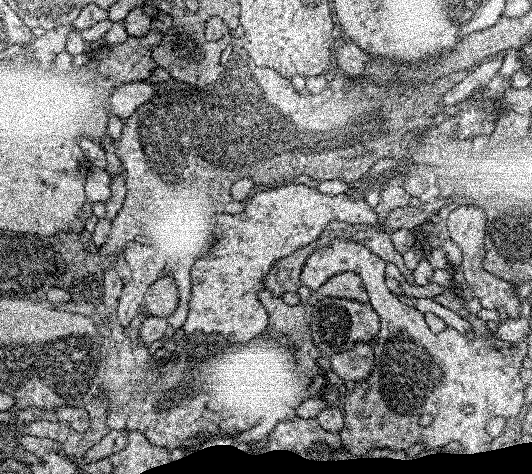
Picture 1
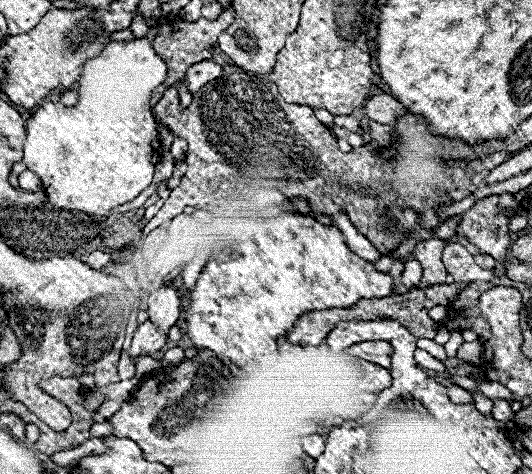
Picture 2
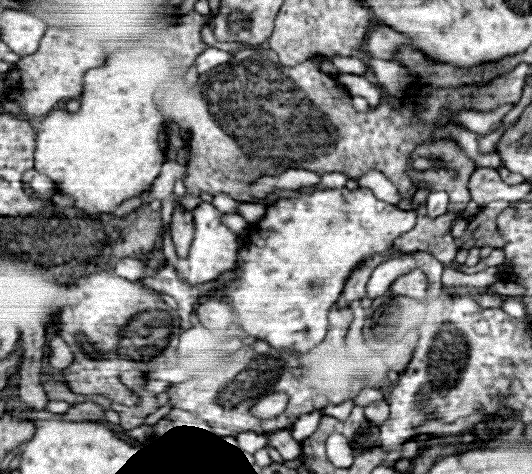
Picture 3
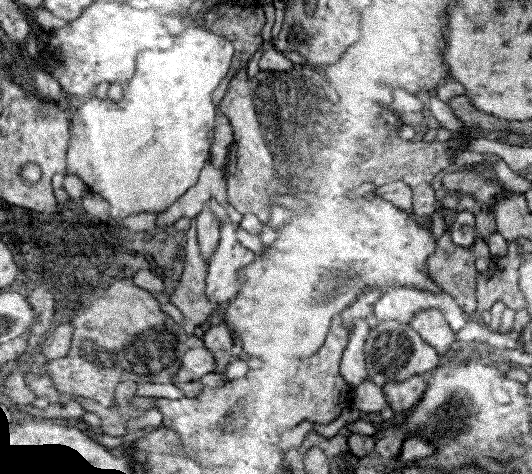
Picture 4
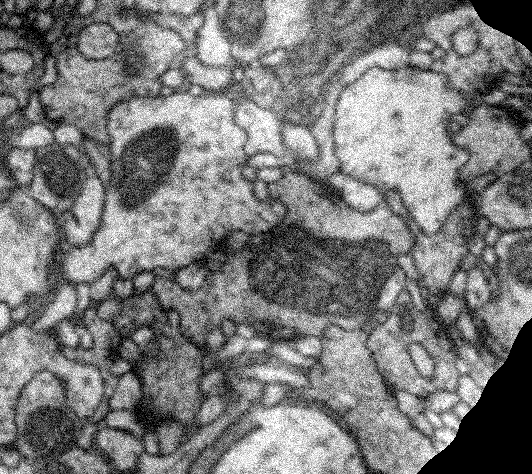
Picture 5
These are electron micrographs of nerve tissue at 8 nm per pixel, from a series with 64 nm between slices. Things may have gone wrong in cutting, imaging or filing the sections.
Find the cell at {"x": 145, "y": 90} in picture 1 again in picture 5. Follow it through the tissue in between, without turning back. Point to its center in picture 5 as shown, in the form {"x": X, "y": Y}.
{"x": 388, "y": 295}

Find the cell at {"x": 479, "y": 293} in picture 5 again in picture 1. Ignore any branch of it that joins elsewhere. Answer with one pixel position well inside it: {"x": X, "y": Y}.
{"x": 92, "y": 15}

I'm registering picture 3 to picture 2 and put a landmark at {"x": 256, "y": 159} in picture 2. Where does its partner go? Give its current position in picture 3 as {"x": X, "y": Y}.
{"x": 273, "y": 139}

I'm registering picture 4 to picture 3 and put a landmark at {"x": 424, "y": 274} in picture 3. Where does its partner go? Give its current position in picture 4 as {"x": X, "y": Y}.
{"x": 443, "y": 319}

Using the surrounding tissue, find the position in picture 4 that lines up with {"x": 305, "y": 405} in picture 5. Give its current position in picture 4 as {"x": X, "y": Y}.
{"x": 445, "y": 64}

